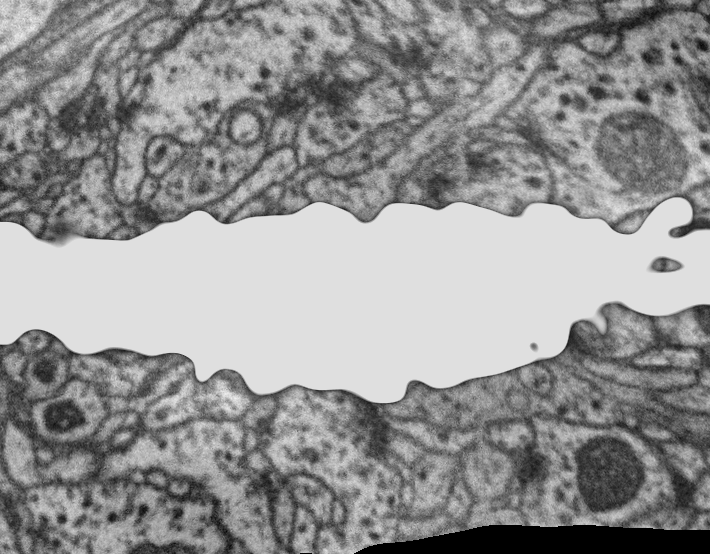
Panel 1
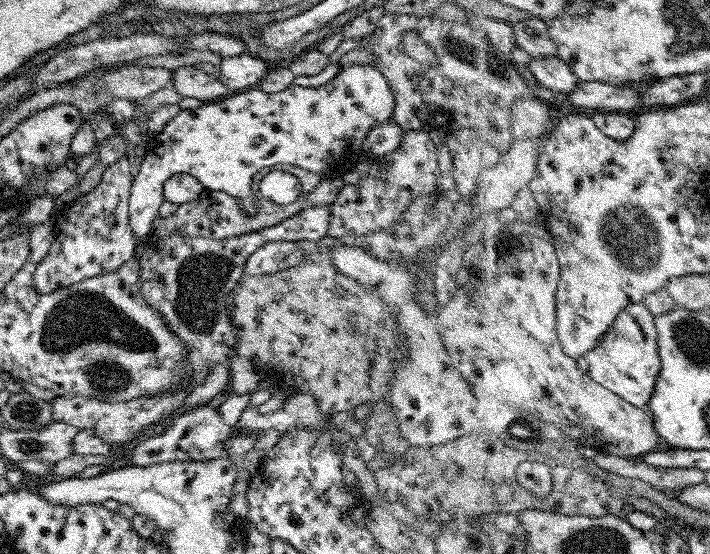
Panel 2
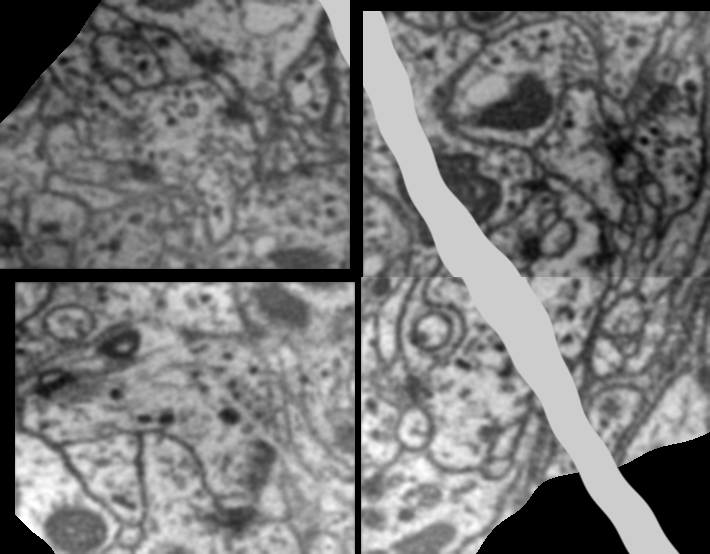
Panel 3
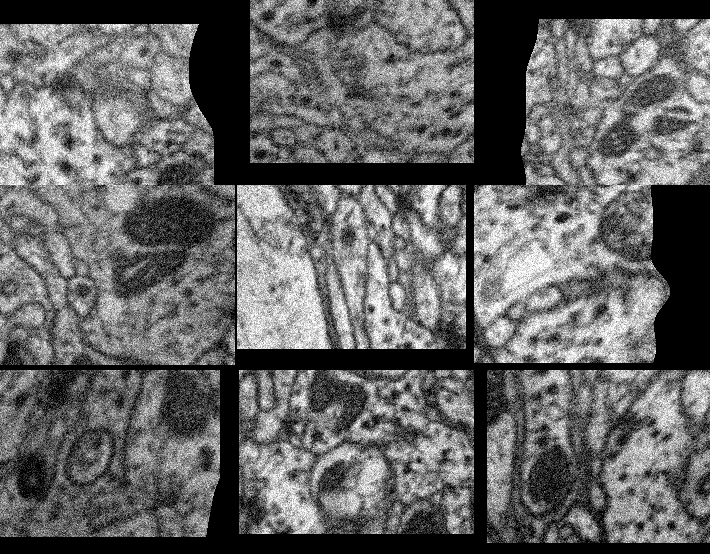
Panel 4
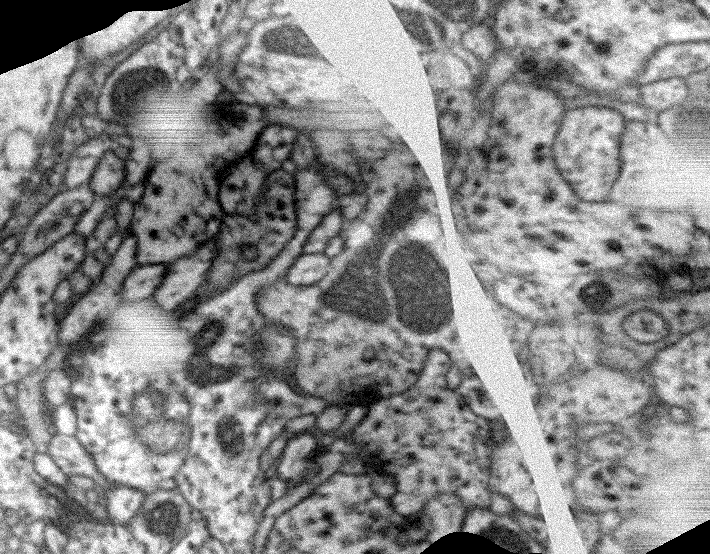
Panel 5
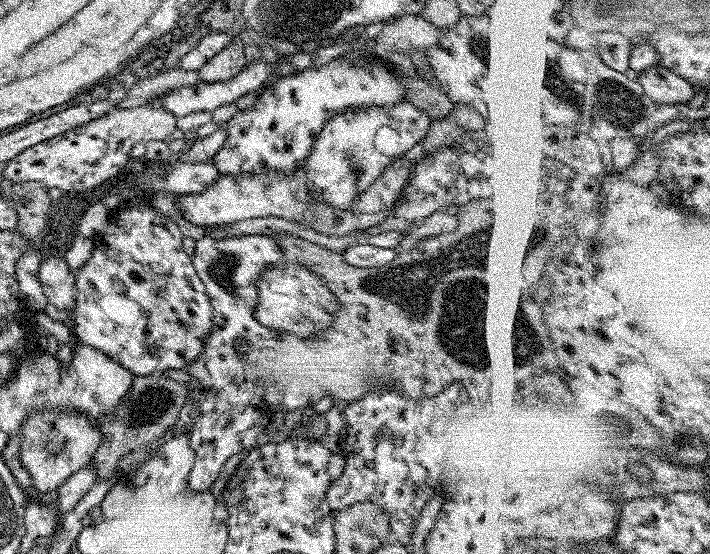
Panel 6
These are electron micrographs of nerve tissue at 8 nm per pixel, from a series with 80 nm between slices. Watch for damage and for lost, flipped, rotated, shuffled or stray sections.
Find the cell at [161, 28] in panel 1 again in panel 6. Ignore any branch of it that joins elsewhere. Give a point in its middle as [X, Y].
[229, 63]

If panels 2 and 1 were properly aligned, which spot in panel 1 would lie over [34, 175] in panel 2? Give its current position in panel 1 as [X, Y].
[16, 174]

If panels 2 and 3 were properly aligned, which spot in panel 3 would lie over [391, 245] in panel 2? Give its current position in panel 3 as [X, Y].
[339, 370]

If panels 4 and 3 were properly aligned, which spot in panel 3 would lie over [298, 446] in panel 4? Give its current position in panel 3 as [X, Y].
[538, 164]

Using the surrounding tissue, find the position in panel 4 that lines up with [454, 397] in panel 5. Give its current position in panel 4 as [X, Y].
[18, 90]

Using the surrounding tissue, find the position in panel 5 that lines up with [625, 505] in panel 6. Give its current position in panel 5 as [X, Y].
[649, 362]

